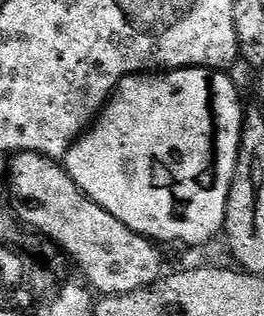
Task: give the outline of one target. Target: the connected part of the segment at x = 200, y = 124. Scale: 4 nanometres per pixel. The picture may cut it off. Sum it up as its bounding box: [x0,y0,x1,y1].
[65,68,245,248]

